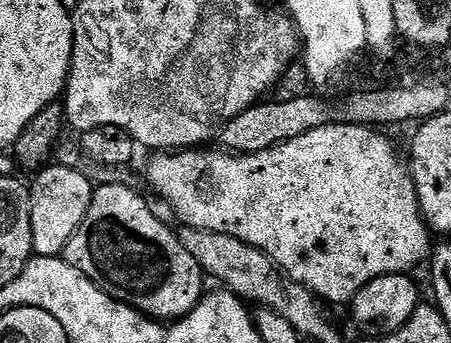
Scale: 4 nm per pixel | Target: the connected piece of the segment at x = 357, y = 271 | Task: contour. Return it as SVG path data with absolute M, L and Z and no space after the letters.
M340 124L313 128L297 140L256 154L223 152L219 158L207 158L199 148L159 152L147 166L147 178L175 209L183 226L245 240L245 244L268 254L292 282L309 288L334 307L352 302L357 292L377 276L411 272L433 249L432 231L419 213L415 182L404 167L399 167L399 158L383 134L369 126Z

